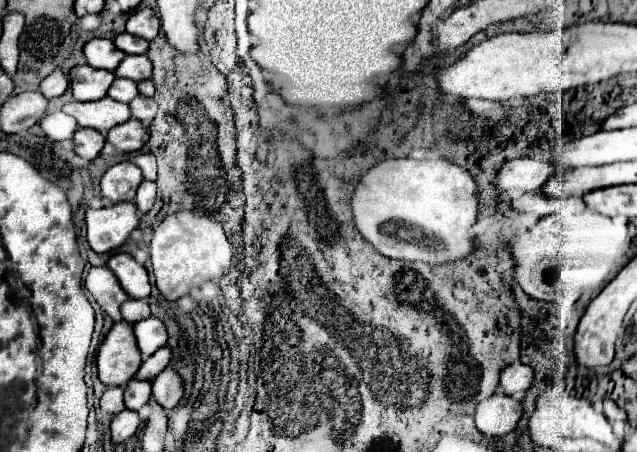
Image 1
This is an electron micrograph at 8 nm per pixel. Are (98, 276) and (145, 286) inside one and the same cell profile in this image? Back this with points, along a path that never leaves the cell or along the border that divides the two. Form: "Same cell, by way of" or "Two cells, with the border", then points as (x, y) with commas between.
Two cells, with the border (106, 266), (115, 274), (115, 277), (119, 280), (120, 286), (123, 288), (123, 291), (127, 293), (128, 298)

